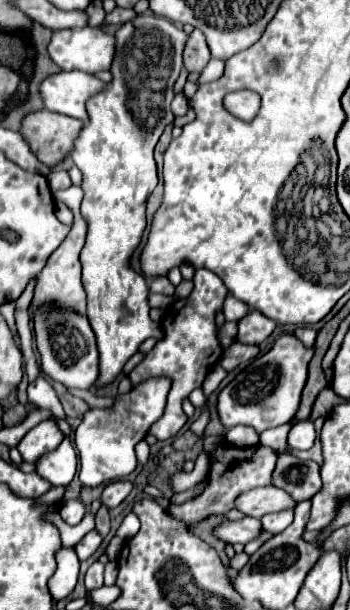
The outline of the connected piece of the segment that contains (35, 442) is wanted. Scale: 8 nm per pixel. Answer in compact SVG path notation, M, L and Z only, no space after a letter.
M40 422L30 428L26 436L16 446L24 462L36 462L44 452L52 452L64 440L62 432L56 428L56 422Z

